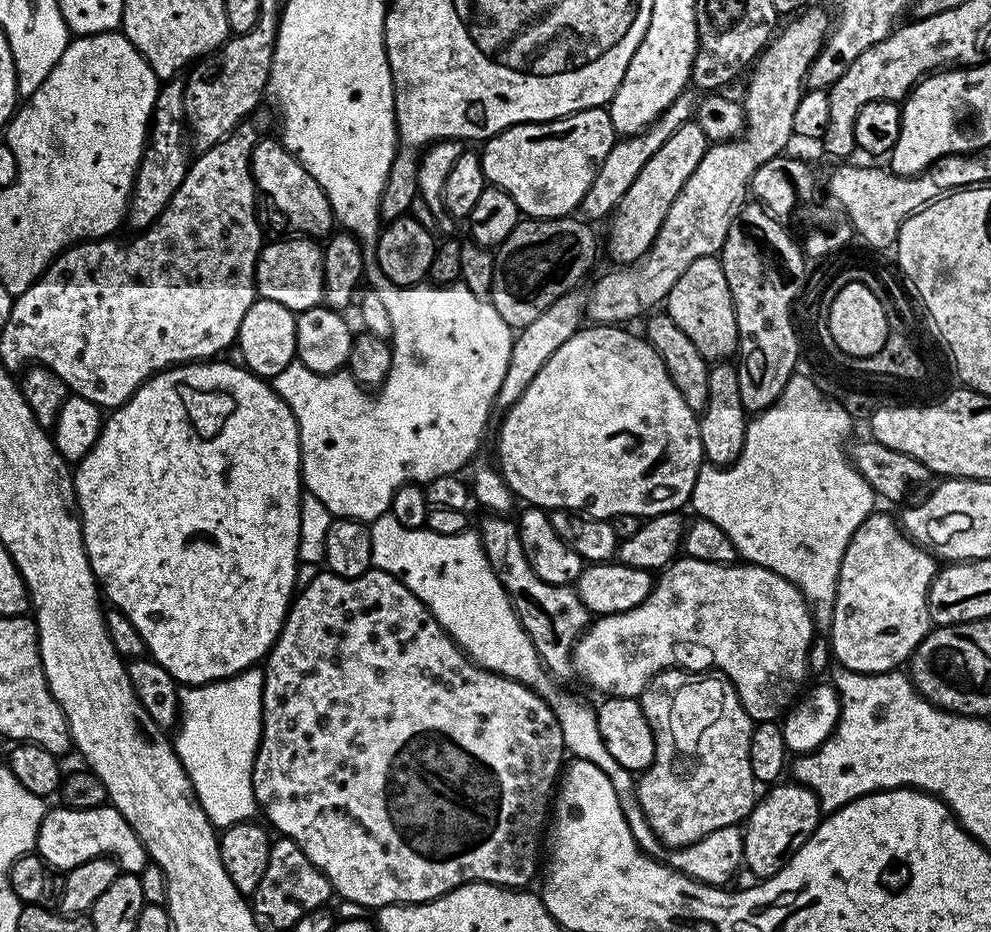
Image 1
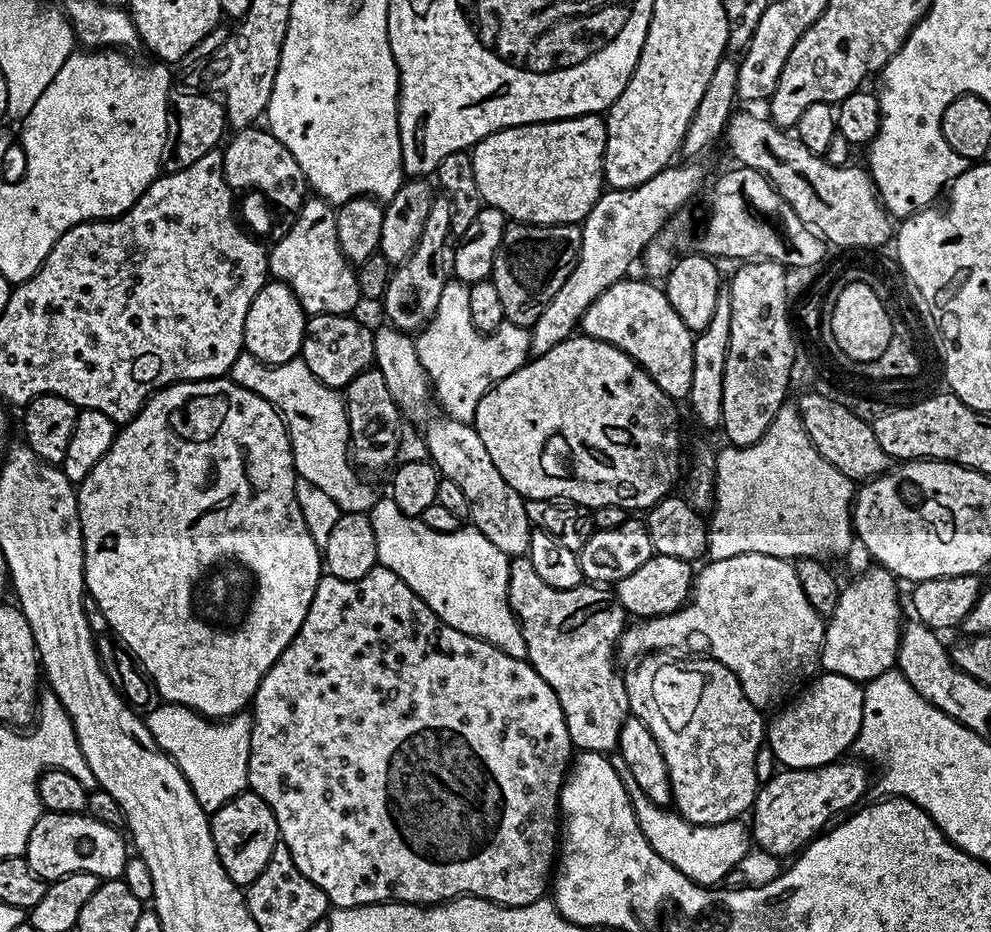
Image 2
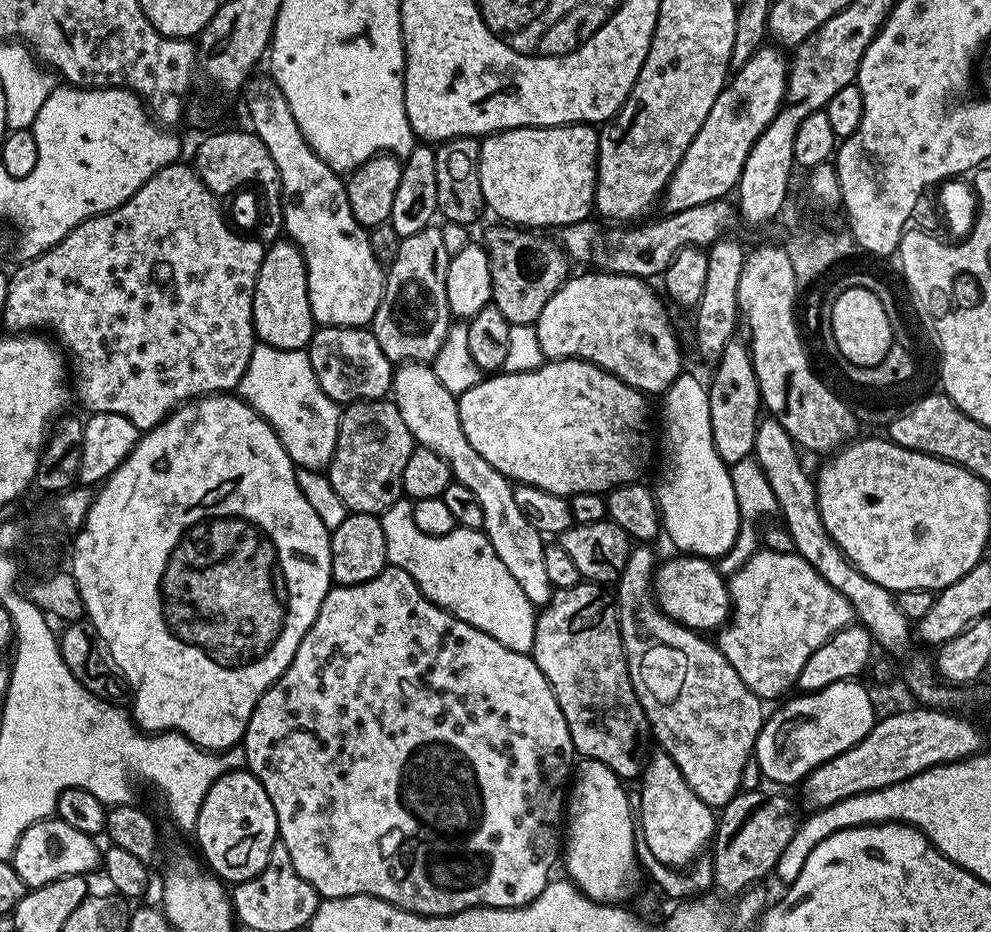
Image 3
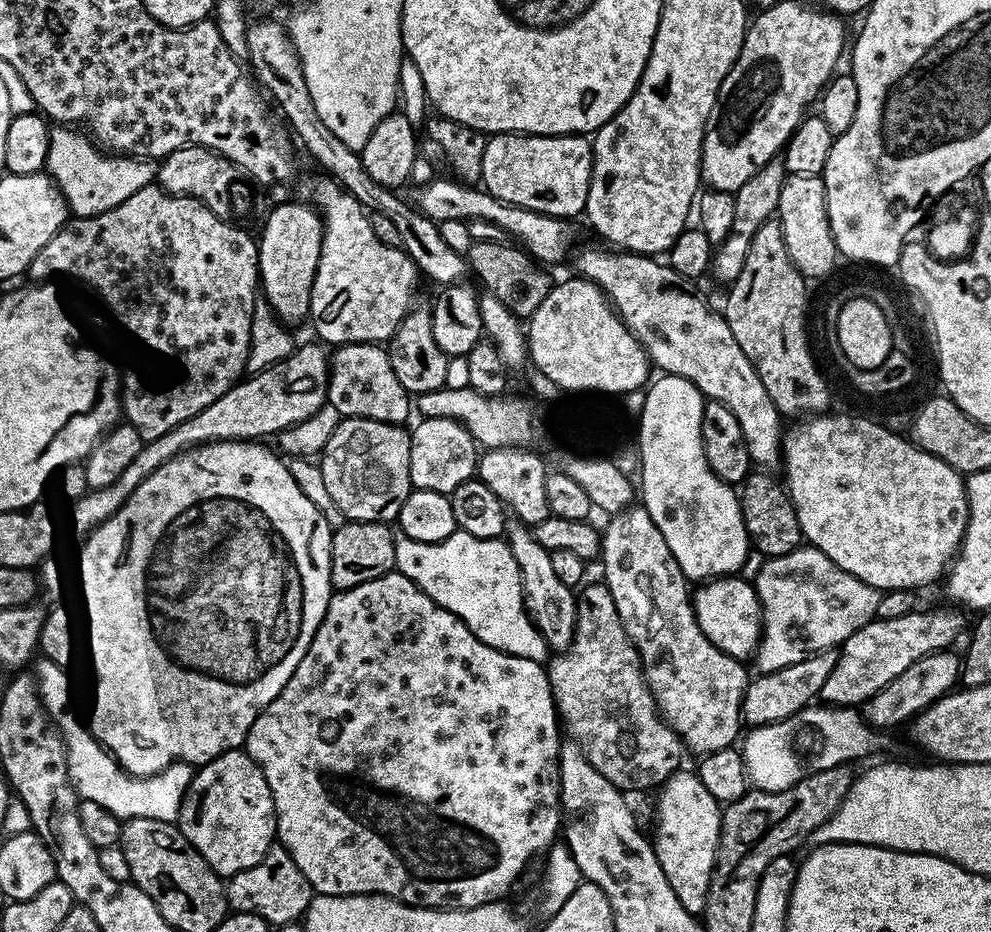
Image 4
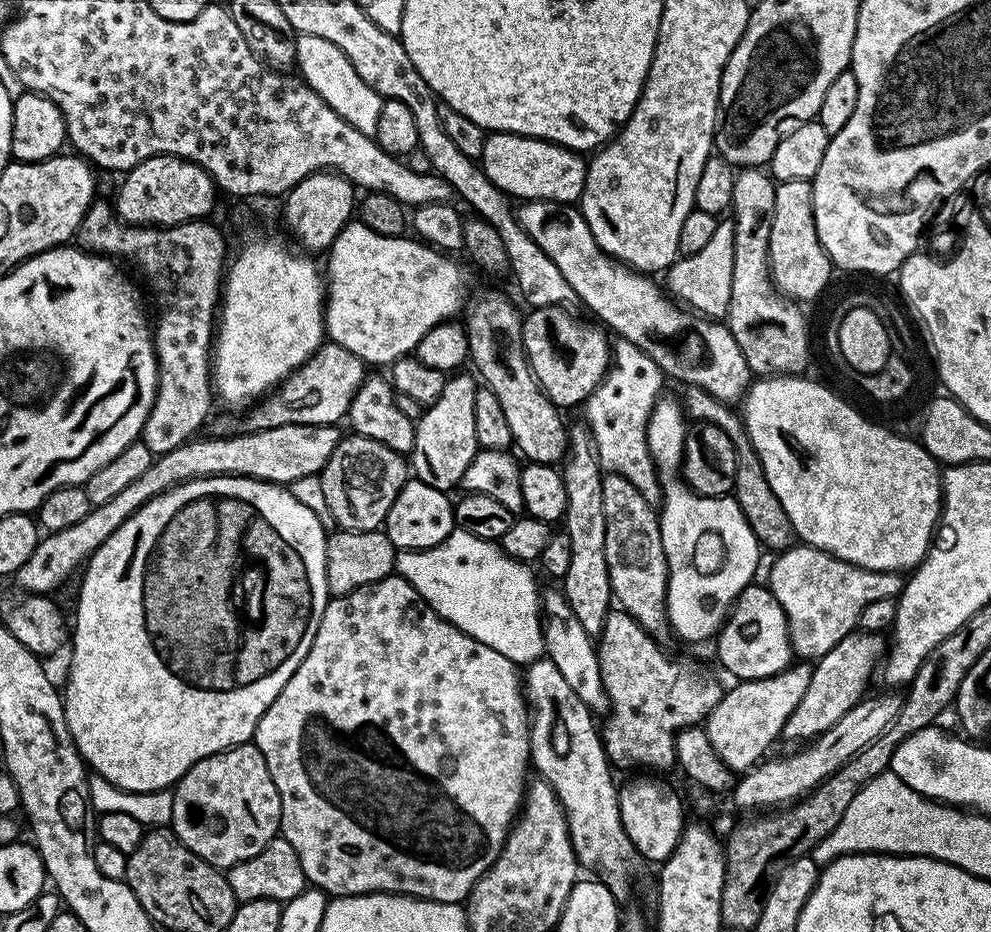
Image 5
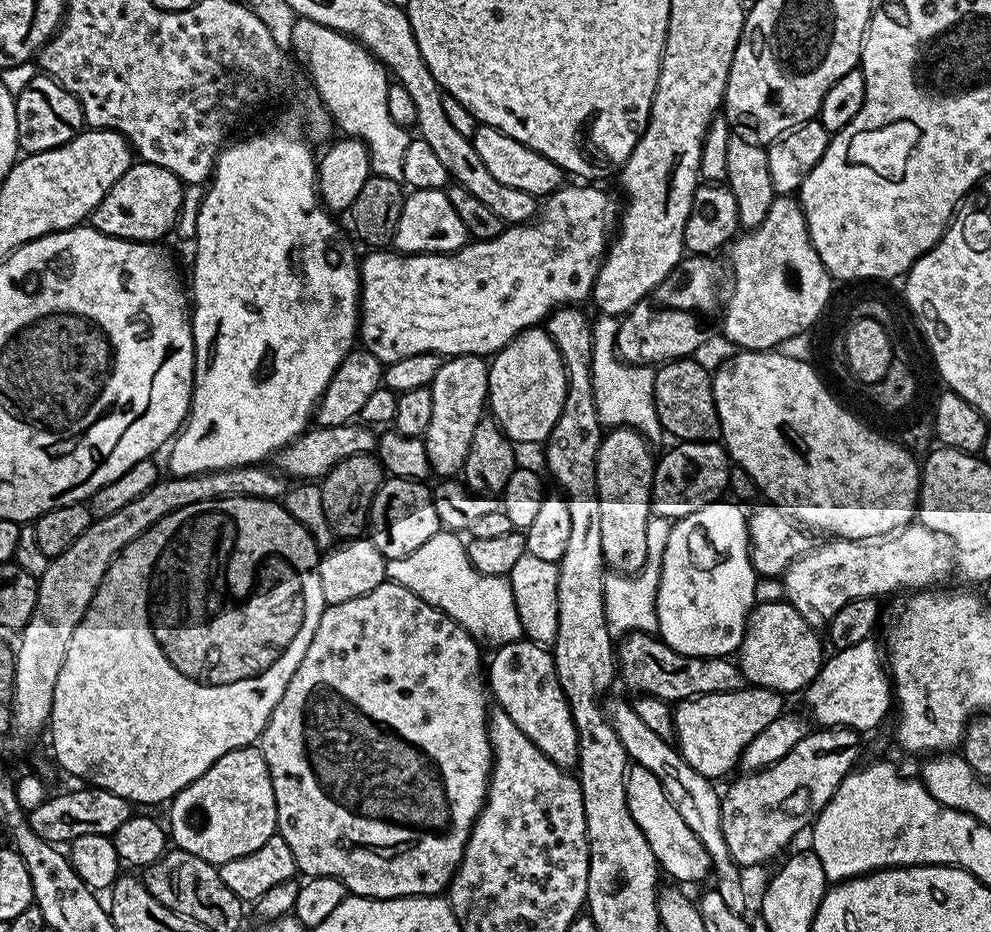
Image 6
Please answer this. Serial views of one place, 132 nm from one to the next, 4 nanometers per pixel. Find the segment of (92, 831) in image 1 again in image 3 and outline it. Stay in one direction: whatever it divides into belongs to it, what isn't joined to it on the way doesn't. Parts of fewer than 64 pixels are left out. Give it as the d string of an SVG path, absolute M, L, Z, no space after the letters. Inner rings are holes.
M58 818L39 820L32 824L20 836L11 863L15 866L18 876L25 887L41 888L46 882L54 882L67 876L84 876L101 867L102 848L96 845L93 837L82 834L82 830L74 830L74 826L66 826Z

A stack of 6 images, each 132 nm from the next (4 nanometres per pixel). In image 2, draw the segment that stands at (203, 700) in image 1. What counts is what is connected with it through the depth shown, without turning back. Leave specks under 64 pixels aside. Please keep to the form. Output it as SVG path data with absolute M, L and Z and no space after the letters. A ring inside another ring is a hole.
M160 702L147 713L146 723L150 734L156 739L156 747L161 748L168 757L182 770L194 798L211 814L230 802L239 792L248 788L248 759L250 758L250 738L252 737L252 717L248 714L237 714L227 718L209 718L201 716L193 708L181 704Z

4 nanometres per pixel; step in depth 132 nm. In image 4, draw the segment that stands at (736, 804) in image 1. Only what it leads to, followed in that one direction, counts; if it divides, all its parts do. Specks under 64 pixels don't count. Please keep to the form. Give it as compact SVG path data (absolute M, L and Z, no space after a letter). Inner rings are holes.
M633 506L611 517L607 523L602 528L602 582L610 590L610 598L614 598L614 606L618 606L622 626L640 655L644 680L652 691L661 716L668 727L679 734L685 749L689 753L697 752L697 757L703 758L731 749L742 736L740 724L744 711L744 691L750 683L745 665L730 654L718 650L718 646L714 646L714 642L702 634L692 609L690 581L682 574L678 562L674 562L674 554L670 554L670 546L666 546L662 530L654 526L648 511L642 506Z

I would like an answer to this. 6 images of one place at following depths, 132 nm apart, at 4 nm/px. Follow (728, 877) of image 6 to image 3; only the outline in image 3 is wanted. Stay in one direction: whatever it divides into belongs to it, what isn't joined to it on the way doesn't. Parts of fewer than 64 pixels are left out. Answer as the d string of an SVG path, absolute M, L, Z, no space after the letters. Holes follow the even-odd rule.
M401 364L392 374L391 399L398 406L398 414L402 414L406 426L410 426L413 441L421 448L434 450L438 458L442 458L452 471L455 483L468 487L474 498L482 505L482 530L495 553L513 575L518 586L533 607L541 608L552 599L554 591L546 573L545 539L536 527L518 510L518 502L514 502L513 485L508 477L503 476L474 446L470 446L470 438L466 438L466 430L462 430L462 422L456 405L457 397L442 382L438 382L435 367L428 364Z

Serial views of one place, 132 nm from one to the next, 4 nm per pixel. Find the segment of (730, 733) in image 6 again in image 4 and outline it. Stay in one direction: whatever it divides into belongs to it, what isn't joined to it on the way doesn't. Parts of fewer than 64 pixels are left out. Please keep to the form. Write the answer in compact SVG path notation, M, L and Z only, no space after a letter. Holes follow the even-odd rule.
M832 650L816 652L794 666L786 666L777 672L765 672L757 675L744 691L743 719L747 723L749 720L748 724L752 726L772 724L788 719L809 707L819 697L826 678L830 678L830 672L836 665L836 658L837 653Z

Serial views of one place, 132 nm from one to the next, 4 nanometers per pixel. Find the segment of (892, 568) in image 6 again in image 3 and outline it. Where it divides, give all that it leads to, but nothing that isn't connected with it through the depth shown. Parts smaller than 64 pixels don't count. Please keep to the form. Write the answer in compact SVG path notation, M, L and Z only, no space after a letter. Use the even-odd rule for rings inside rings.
M757 550L736 573L727 577L727 582L732 596L732 615L728 623L719 629L718 647L726 662L738 670L738 678L742 678L745 686L764 702L776 700L783 692L794 688L810 654L830 640L835 632L849 627L854 620L850 601L795 551L776 553Z

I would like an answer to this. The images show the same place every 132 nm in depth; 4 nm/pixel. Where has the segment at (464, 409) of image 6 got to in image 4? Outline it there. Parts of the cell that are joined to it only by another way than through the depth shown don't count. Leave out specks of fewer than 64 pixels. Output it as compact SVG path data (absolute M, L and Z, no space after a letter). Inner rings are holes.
M430 416L411 429L410 478L413 489L451 494L462 482L473 479L478 468L476 439L457 422L445 416Z

